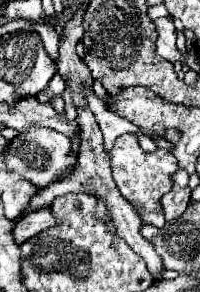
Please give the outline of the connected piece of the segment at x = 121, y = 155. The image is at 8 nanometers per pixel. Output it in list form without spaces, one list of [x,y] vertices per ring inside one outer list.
[[[122,134],[120,138],[116,138],[112,154],[110,154],[110,162],[112,162],[112,176],[114,182],[118,186],[118,190],[122,192],[122,196],[126,200],[130,200],[132,204],[142,206],[140,216],[144,222],[154,224],[154,226],[162,226],[164,222],[164,214],[160,208],[160,198],[172,190],[172,182],[174,176],[172,174],[154,174],[154,156],[146,154],[140,144],[138,144],[138,136],[136,134]]]

